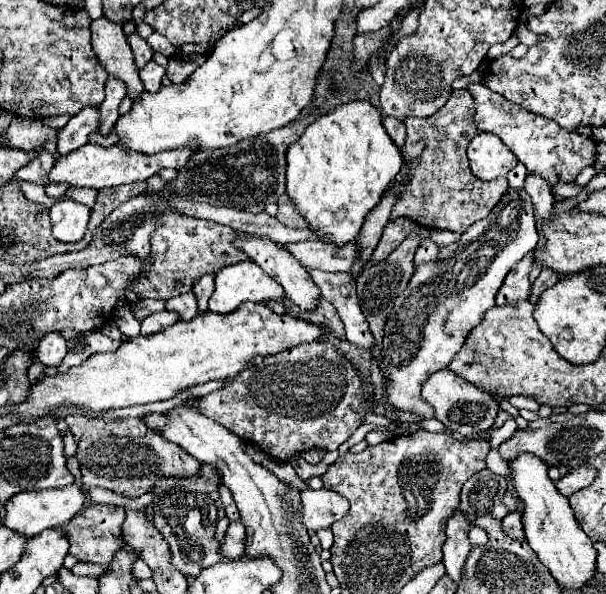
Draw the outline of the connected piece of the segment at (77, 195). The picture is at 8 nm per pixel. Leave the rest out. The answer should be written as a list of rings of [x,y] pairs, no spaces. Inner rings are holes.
[[[78,187],[78,189],[68,189],[66,191],[66,195],[62,195],[62,199],[72,199],[72,201],[78,201],[78,203],[82,203],[82,205],[86,205],[86,207],[94,207],[94,201],[96,201],[96,195],[98,195],[98,191],[90,191],[90,189],[82,189],[82,187]]]

